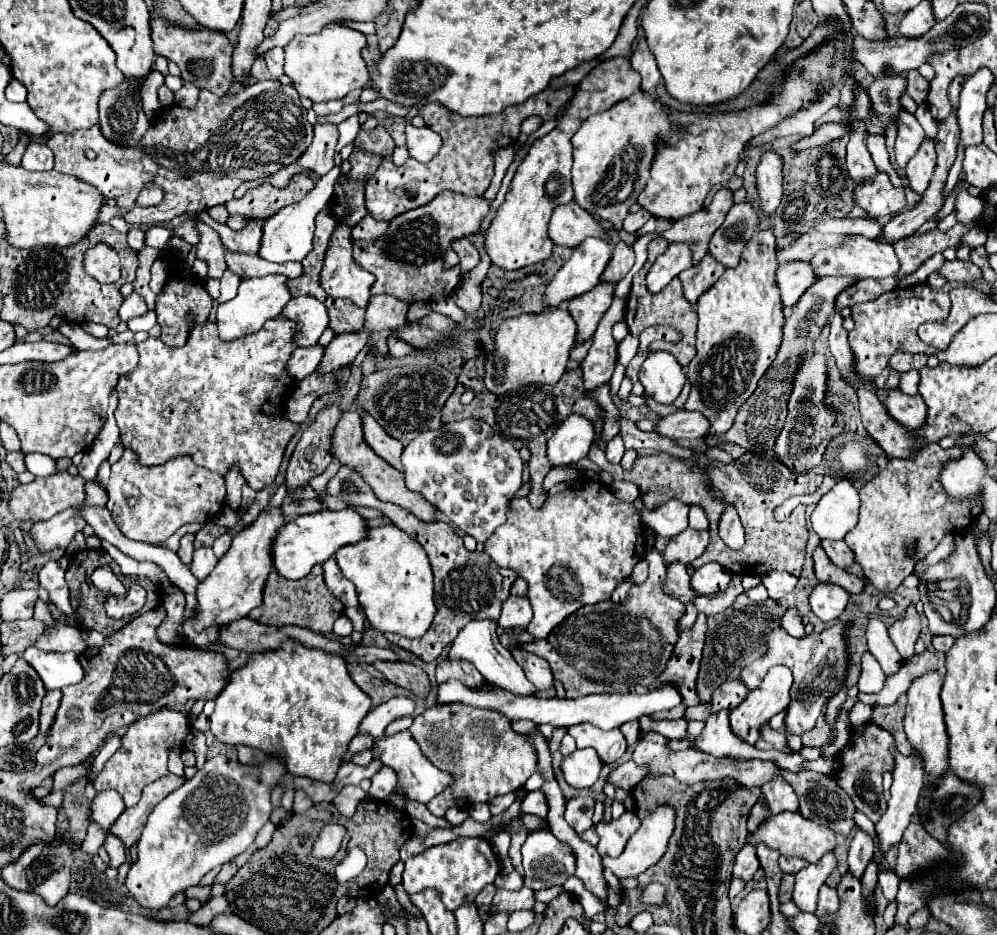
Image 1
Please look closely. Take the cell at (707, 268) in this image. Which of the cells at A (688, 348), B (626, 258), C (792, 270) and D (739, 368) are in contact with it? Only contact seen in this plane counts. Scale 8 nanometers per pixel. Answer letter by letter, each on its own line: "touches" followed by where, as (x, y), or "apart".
A: touches (684, 293)
B: apart
C: apart
D: touches (710, 286)

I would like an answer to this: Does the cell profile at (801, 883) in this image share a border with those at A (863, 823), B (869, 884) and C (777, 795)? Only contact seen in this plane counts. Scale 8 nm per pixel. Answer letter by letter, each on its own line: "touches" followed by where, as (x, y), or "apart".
A: apart
B: apart
C: apart

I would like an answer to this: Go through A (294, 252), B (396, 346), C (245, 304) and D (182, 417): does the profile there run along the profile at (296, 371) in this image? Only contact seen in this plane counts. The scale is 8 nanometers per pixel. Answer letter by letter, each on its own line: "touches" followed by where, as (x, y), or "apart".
A: apart
B: apart
C: apart
D: touches (287, 368)

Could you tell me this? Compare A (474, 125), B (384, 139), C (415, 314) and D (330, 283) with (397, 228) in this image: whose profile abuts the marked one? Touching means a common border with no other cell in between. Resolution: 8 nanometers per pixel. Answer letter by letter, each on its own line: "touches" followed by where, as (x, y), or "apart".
A: touches (436, 196)
B: apart
C: touches (419, 301)
D: touches (362, 268)

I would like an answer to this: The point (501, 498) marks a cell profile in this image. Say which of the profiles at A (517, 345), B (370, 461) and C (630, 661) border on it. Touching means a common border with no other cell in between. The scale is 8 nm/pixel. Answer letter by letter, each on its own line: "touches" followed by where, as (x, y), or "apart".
A: apart
B: touches (418, 492)
C: apart

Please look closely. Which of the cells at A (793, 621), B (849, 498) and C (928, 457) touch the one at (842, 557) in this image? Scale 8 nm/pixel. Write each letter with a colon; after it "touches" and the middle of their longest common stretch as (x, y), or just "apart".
A: apart
B: touches (832, 540)
C: touches (851, 549)

